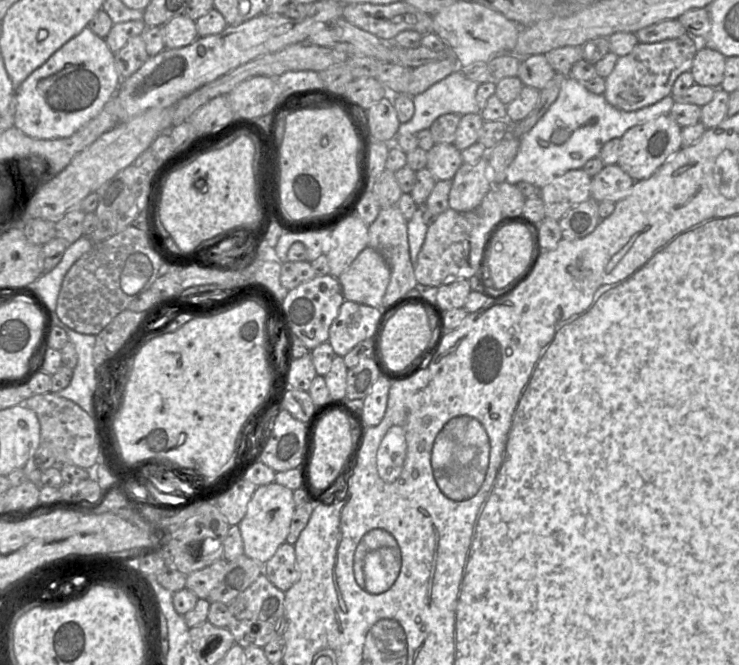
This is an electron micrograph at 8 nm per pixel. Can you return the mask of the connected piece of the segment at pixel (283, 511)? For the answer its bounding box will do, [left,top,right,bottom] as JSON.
[238,482,295,565]

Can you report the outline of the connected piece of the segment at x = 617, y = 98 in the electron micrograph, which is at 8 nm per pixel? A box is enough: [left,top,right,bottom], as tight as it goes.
[605,33,700,111]

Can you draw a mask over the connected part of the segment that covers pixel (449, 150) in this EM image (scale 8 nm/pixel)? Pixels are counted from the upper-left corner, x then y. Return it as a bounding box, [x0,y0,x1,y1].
[426,143,462,180]

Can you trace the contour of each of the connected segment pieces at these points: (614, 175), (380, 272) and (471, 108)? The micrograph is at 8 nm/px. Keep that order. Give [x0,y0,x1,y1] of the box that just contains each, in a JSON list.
[[591,164,635,203],[337,246,390,309],[397,69,481,134]]

